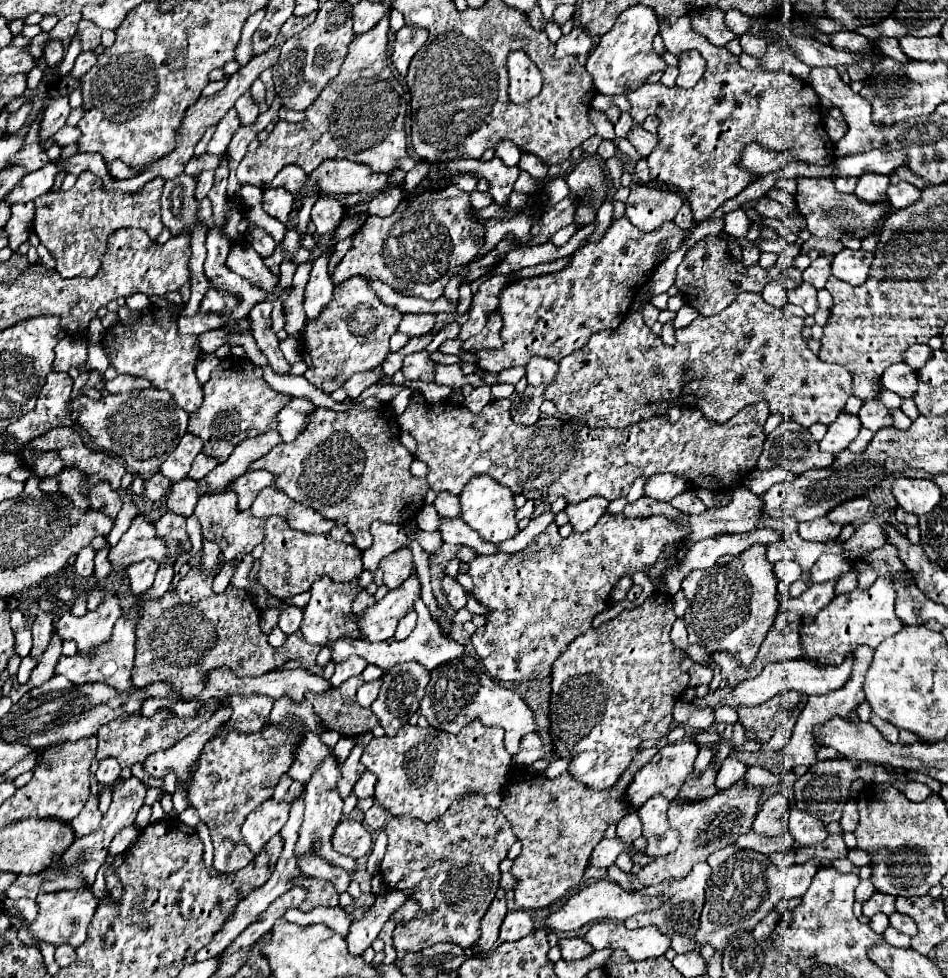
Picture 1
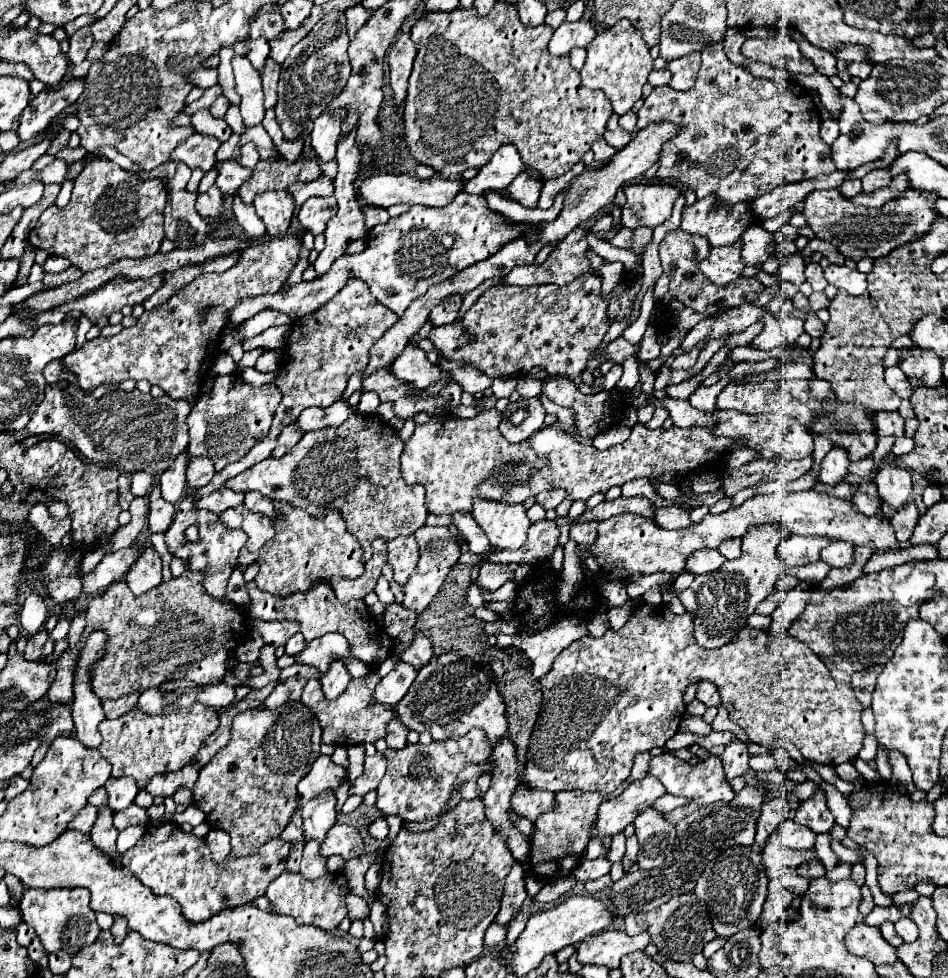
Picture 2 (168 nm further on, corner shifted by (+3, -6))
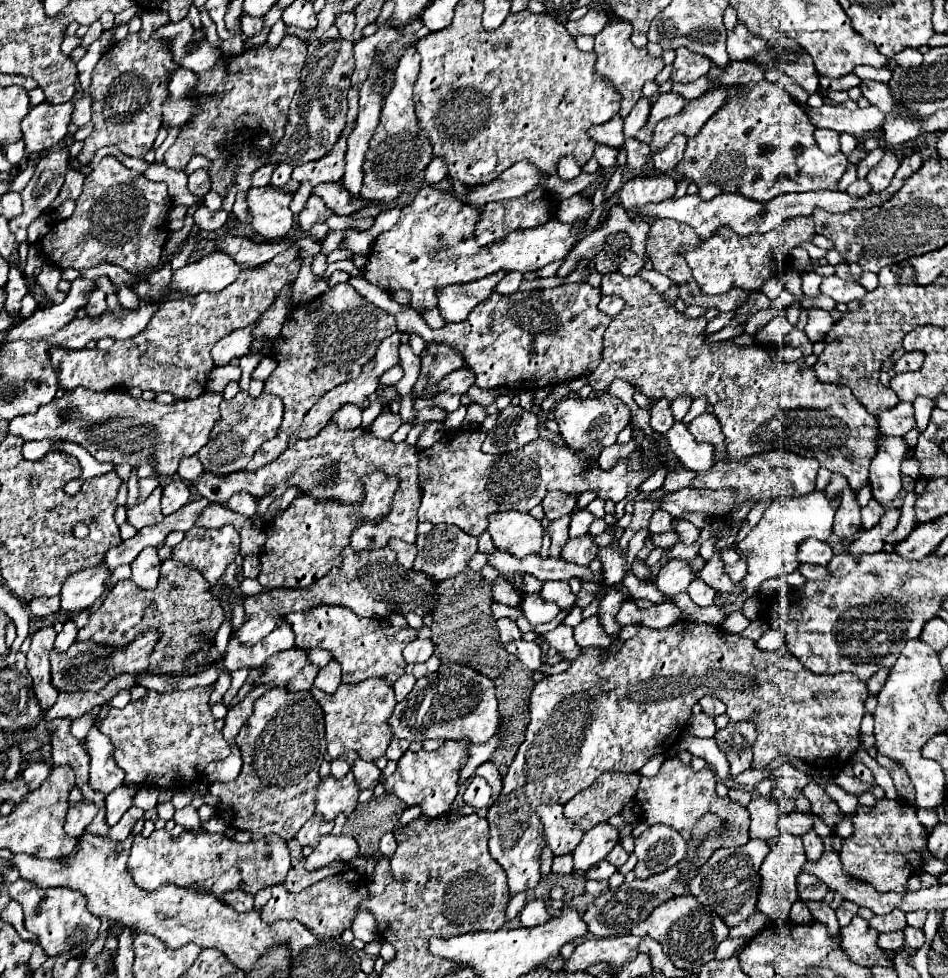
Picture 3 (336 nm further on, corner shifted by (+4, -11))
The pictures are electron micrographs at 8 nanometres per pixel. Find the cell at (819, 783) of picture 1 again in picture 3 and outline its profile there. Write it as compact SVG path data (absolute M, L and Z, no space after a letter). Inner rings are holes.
M814 832L804 834L802 844L804 844L804 852L806 852L808 860L812 860L812 862L820 860L820 856L824 852L824 842L822 842L822 838L818 834L814 834Z

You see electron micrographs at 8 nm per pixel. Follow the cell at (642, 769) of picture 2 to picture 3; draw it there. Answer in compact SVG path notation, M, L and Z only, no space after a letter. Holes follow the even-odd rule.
M604 772L590 788L578 792L566 806L564 806L564 814L568 820L576 822L578 826L582 826L584 830L590 830L602 822L608 822L614 814L618 814L628 802L634 800L636 788L638 788L640 776L634 774L626 774L626 772Z

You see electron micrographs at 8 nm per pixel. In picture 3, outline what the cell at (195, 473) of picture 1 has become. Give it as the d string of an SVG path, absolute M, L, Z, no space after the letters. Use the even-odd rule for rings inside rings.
M188 456L188 458L184 458L184 460L180 462L180 466L178 466L178 474L180 474L180 478L184 478L184 480L188 480L188 482L192 482L194 478L200 478L202 472L204 472L202 462L200 462L196 456Z

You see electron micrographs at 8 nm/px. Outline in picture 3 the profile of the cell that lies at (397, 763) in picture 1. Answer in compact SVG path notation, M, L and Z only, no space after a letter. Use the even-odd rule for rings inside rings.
M444 742L438 750L432 752L412 752L408 750L400 760L396 772L384 780L386 792L396 794L400 800L404 800L408 806L420 806L424 816L436 818L450 810L456 794L458 794L458 774L468 762L468 748L470 742Z

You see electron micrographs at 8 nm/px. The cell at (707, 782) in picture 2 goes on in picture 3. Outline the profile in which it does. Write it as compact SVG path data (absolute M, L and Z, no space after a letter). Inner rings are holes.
M668 758L660 766L660 772L652 778L642 778L638 792L636 792L636 804L642 808L642 818L648 822L648 826L654 824L666 824L676 828L686 842L692 840L692 826L696 824L698 818L704 814L716 814L724 822L728 822L734 828L720 828L718 832L712 832L712 836L706 836L700 846L696 856L692 858L694 868L700 868L708 862L708 858L718 850L718 848L736 848L744 846L748 838L748 810L742 808L738 802L730 798L720 798L716 794L716 774L710 768L702 768L700 772L694 772L688 766L680 766L680 758Z

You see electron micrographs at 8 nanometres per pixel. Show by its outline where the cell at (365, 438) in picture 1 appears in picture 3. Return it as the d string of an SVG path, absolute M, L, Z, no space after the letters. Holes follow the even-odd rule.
M330 422L314 438L298 440L292 448L286 448L268 466L262 466L254 472L242 472L240 470L238 474L222 474L222 476L204 472L198 480L192 482L192 486L200 496L204 496L210 502L218 502L218 504L224 504L232 494L242 492L242 490L260 498L284 482L288 486L300 486L302 494L310 494L316 500L340 500L340 502L356 504L362 500L362 480L360 478L364 474L378 470L378 468L390 476L400 478L400 488L394 494L392 512L378 526L374 526L370 522L362 522L354 530L354 536L350 536L350 540L352 540L350 546L358 552L360 550L372 550L372 548L384 548L392 536L414 544L416 542L416 526L418 526L416 512L420 506L416 448L406 444L406 442L396 444L392 440L376 438L370 432L364 432L360 428L358 430L340 430L334 422Z

